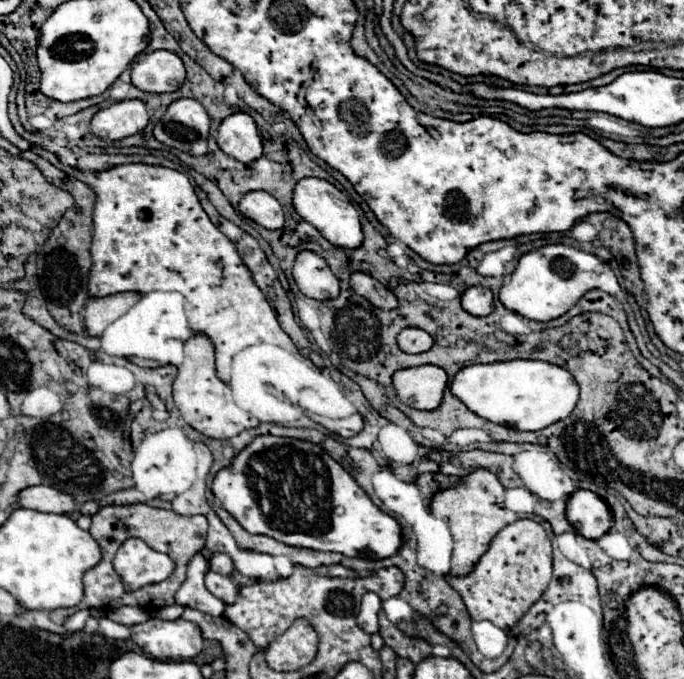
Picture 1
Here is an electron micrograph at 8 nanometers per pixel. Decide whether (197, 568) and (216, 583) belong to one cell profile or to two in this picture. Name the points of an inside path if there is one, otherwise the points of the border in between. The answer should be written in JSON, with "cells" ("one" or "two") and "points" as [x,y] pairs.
{"cells":"two","points":[[209,569],[205,575],[206,588],[227,605]]}

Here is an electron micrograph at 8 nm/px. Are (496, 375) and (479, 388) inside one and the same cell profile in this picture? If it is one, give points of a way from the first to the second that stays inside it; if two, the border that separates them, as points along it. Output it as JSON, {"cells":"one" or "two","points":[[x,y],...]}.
{"cells":"one","points":[[490,386]]}

